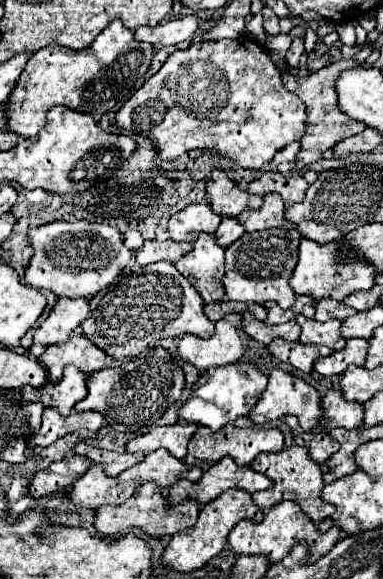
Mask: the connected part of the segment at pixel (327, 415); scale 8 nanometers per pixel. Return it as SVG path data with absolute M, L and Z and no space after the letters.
M334 389L328 391L322 399L324 407L324 421L320 421L320 431L344 427L344 429L356 429L362 427L364 421L364 405L356 401L346 401L342 397L342 391Z

